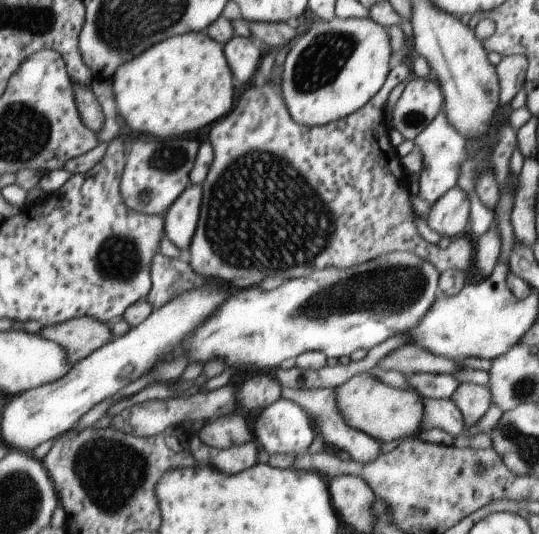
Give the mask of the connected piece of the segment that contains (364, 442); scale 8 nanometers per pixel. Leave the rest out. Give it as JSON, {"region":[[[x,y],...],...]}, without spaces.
{"region":[[[281,387],[281,398],[289,401],[295,401],[297,405],[306,409],[306,413],[315,420],[316,431],[320,433],[324,444],[327,445],[332,451],[345,451],[353,461],[359,463],[369,463],[375,457],[379,456],[379,447],[382,446],[379,441],[367,437],[365,433],[361,433],[358,429],[349,427],[343,421],[343,417],[337,411],[335,403],[335,388],[332,389],[287,389]]]}

